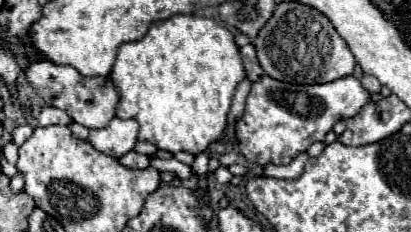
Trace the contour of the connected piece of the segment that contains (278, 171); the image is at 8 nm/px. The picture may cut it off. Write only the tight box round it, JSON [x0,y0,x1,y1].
[264,152,308,180]

